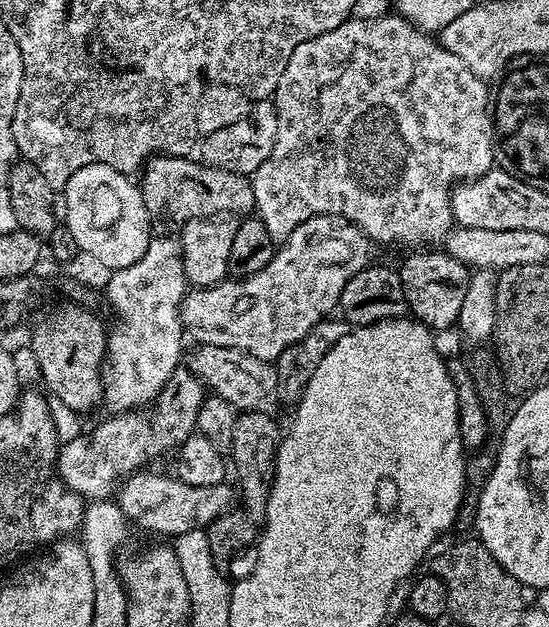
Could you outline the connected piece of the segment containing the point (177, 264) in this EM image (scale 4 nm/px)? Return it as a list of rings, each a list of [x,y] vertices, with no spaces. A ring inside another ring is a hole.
[[[154,235],[146,253],[134,265],[115,269],[108,273],[109,281],[105,284],[105,296],[117,315],[117,321],[111,324],[105,341],[105,363],[103,368],[103,404],[113,414],[124,414],[130,410],[141,410],[156,400],[163,386],[169,381],[174,370],[182,363],[181,304],[185,300],[187,281],[181,246],[176,239],[169,236]]]

